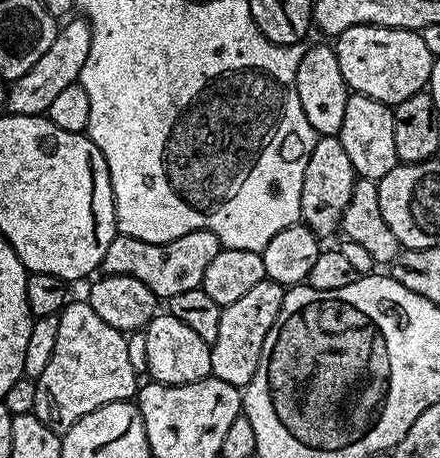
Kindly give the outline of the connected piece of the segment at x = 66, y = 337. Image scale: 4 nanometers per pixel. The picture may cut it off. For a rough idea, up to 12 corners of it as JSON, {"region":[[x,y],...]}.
{"region":[[86,301],[58,317],[33,414],[62,433],[134,400],[127,335]]}

